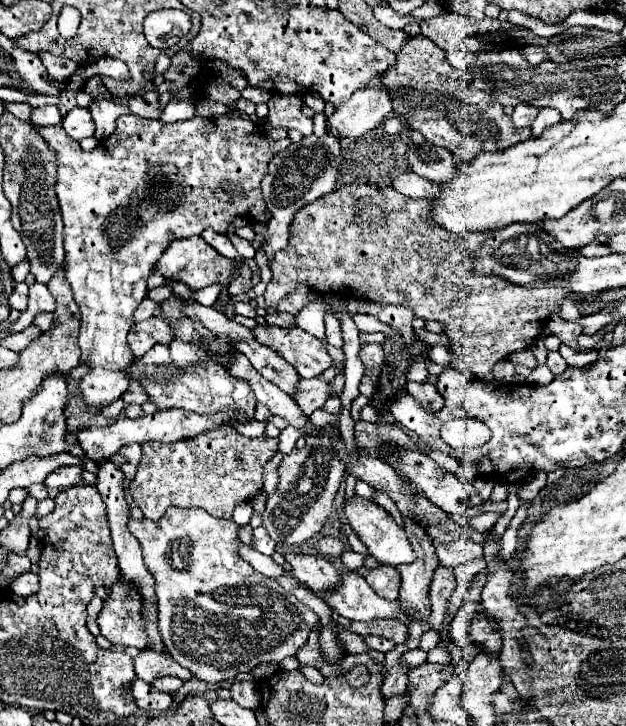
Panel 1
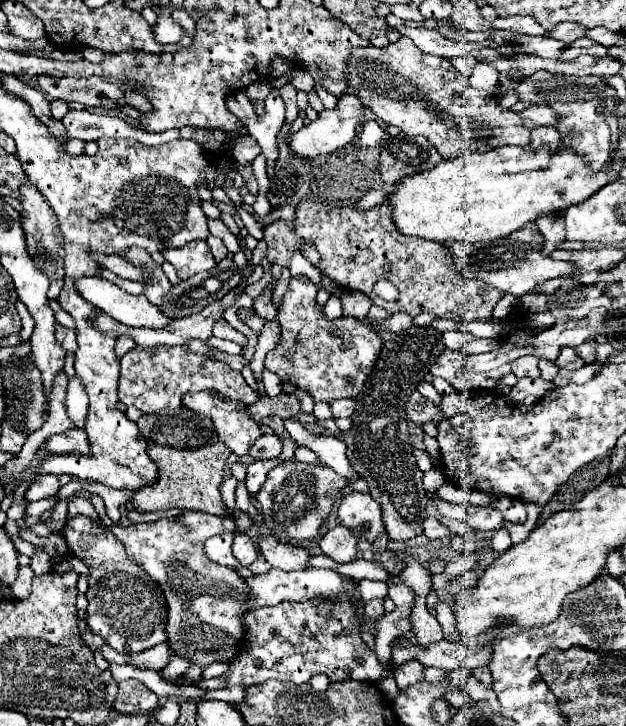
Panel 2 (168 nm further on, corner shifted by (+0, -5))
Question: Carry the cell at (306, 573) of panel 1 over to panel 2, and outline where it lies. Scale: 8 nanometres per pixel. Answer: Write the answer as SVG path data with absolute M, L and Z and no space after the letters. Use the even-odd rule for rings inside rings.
M272 535L268 539L260 539L258 545L260 553L272 567L282 571L302 571L310 567L310 553L302 547L280 543L278 539L272 539Z

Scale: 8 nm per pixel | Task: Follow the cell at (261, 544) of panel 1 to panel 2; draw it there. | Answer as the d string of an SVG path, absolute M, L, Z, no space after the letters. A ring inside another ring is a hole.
M236 535L232 551L234 551L236 559L242 561L242 565L250 565L250 563L254 563L258 559L256 541L252 541L248 535Z

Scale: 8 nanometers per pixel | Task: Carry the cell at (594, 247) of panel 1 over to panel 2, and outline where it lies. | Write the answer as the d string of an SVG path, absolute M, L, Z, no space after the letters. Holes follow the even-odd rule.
M552 213L540 219L540 225L536 229L544 235L544 253L552 253L558 249L558 245L564 241L564 219L560 213Z

